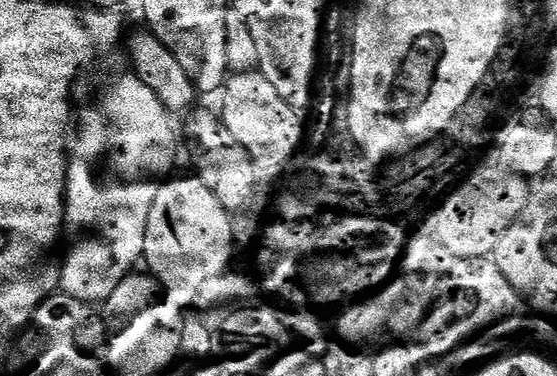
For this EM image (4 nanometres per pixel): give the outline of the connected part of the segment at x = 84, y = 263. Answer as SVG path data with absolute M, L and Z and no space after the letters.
M122 75L95 103L81 108L76 123L76 134L66 161L66 222L68 235L74 238L70 252L60 263L60 291L76 301L91 305L105 304L108 297L135 270L144 256L144 237L148 229L148 213L152 213L152 201L160 184L171 174L174 158L178 155L180 127L174 124L175 112L169 111L140 81L137 75Z

